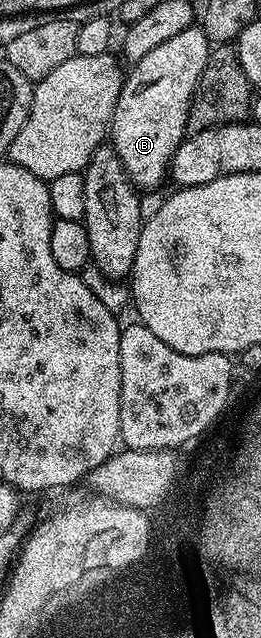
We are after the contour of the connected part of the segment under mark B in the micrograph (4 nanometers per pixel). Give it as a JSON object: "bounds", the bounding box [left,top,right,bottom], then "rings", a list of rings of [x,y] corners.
{"bounds":[109,26,211,189],"rings":[[[192,26],[130,65],[111,115],[109,144],[136,189],[155,188],[168,179],[173,154],[188,135],[189,106],[211,49],[202,27]]]}

